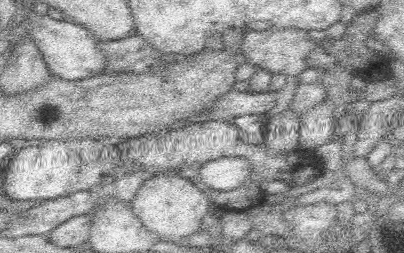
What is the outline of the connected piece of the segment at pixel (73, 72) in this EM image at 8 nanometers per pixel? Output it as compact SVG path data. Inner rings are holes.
M44 16L42 20L29 22L27 32L32 35L32 39L36 41L36 45L42 51L51 75L56 74L63 80L76 81L96 75L106 68L106 54L102 52L100 40L80 24L52 20L52 18Z

